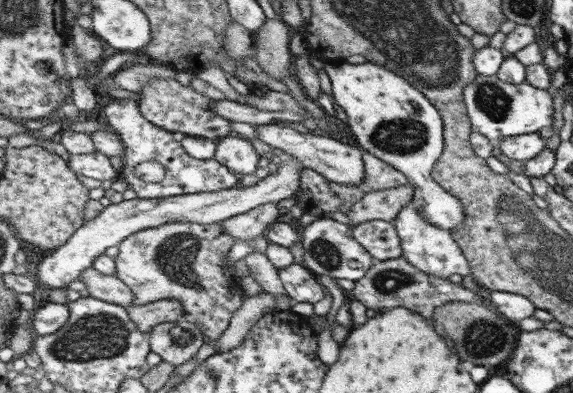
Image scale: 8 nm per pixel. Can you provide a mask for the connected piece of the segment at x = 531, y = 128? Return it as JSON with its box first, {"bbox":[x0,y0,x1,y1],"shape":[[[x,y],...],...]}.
{"bbox":[463,74,552,144],"shape":[[[477,74],[471,83],[463,86],[463,103],[470,121],[471,132],[481,134],[493,144],[498,142],[500,137],[536,133],[540,128],[552,124],[552,97],[547,90],[530,86],[526,82],[510,84],[502,82],[496,75]]]}

